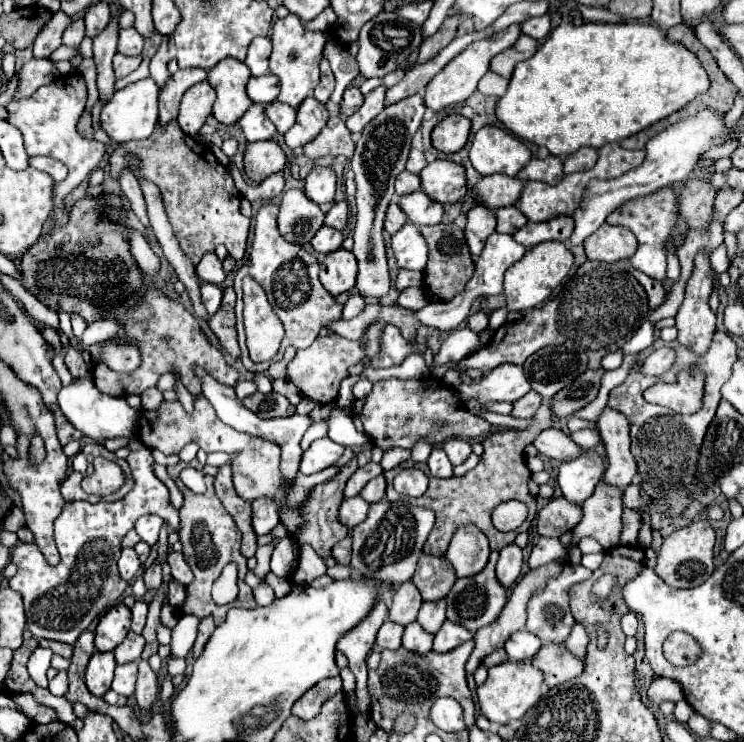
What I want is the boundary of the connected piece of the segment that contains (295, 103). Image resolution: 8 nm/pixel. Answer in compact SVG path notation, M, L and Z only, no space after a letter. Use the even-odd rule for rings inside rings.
M289 13L285 19L277 19L273 25L273 53L269 59L271 73L279 77L281 81L281 93L277 97L279 103L287 103L291 107L299 107L305 97L313 93L313 89L319 85L319 61L321 51L327 43L327 37L323 31L309 31L301 23L301 19L293 13Z

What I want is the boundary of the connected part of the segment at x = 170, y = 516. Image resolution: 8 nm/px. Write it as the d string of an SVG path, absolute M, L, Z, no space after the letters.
M137 439L129 443L129 469L133 475L133 489L115 503L89 503L69 501L54 525L54 539L59 549L59 563L45 563L43 553L35 543L17 543L11 561L17 565L17 573L9 579L9 587L21 593L25 603L27 629L37 639L53 639L63 643L75 643L77 637L89 627L89 623L111 605L127 589L127 581L117 571L121 555L121 539L141 515L159 515L173 529L179 525L179 511L169 501L169 489L153 473L153 455Z

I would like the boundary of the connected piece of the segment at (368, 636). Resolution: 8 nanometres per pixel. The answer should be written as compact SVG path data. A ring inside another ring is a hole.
M379 601L375 607L377 609L373 609L373 613L369 613L369 617L365 617L365 621L361 621L361 625L351 629L351 633L347 633L337 643L337 651L341 651L347 657L349 669L353 671L353 675L357 679L357 707L363 715L367 715L367 711L369 711L367 665L365 663L367 663L367 655L371 653L371 649L375 645L377 631L383 625L385 615L387 615L387 605L383 601Z

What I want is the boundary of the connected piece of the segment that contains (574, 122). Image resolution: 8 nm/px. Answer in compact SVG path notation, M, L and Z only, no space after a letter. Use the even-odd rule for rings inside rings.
M561 23L539 51L517 65L507 93L497 101L497 119L517 137L547 147L555 157L573 155L579 147L603 147L631 137L641 129L683 109L709 89L709 79L697 57L673 43L657 25L647 23Z

